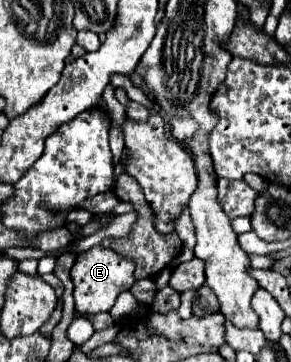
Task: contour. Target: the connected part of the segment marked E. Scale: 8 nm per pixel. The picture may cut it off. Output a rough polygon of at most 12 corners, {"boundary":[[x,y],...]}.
{"boundary":[[96,245],[70,269],[76,311],[110,311],[134,263]]}

